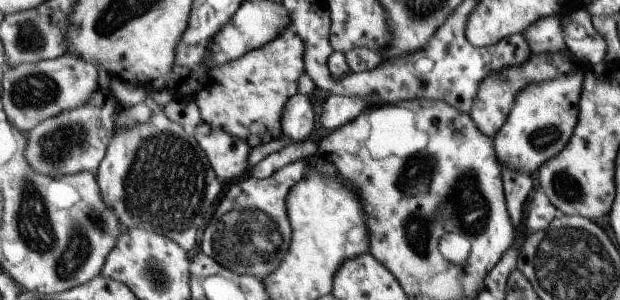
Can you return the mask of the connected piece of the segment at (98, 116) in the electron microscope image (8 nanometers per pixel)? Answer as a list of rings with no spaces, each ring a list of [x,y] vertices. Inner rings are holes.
[[[100,88],[94,98],[85,106],[76,110],[65,110],[59,116],[45,120],[39,126],[35,126],[27,134],[27,150],[25,150],[27,162],[33,166],[35,172],[45,174],[45,176],[53,176],[53,178],[71,176],[71,174],[79,174],[79,172],[91,172],[97,176],[103,160],[106,159],[107,148],[109,148],[111,140],[114,140],[119,111],[118,97],[111,90]]]

